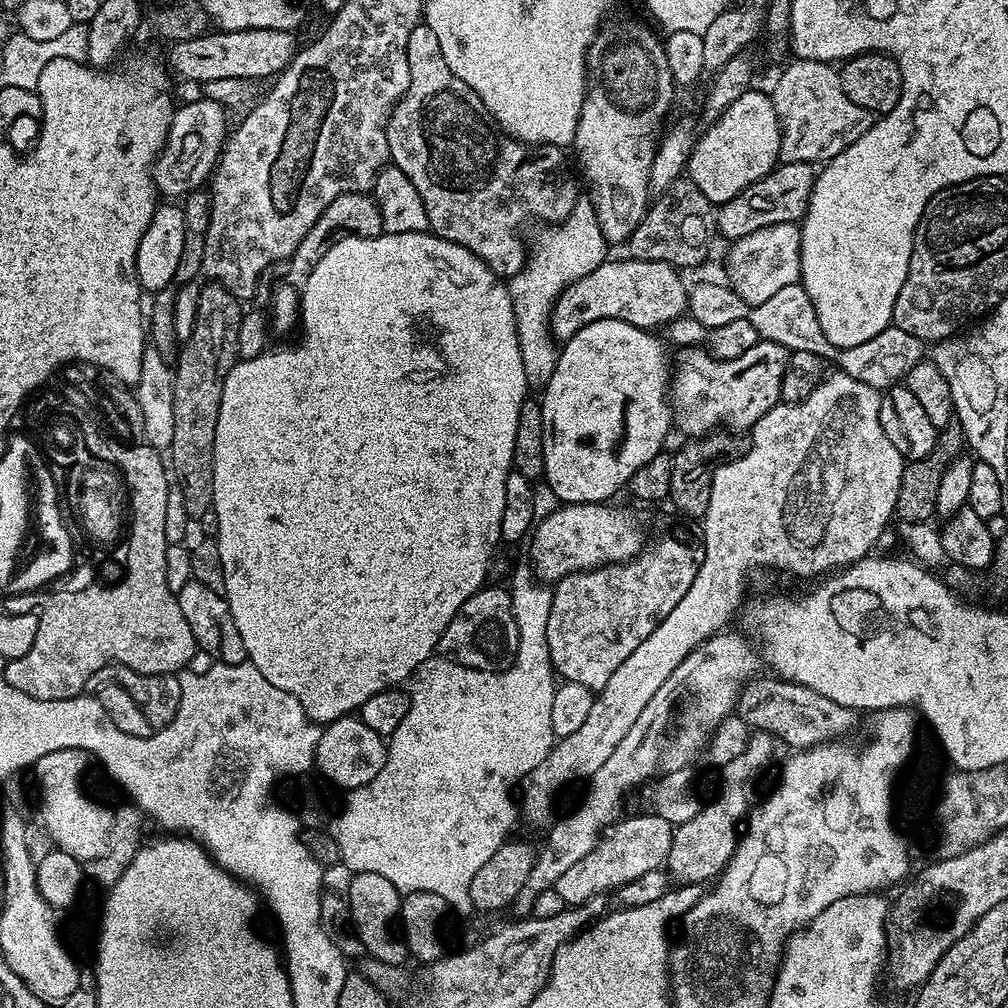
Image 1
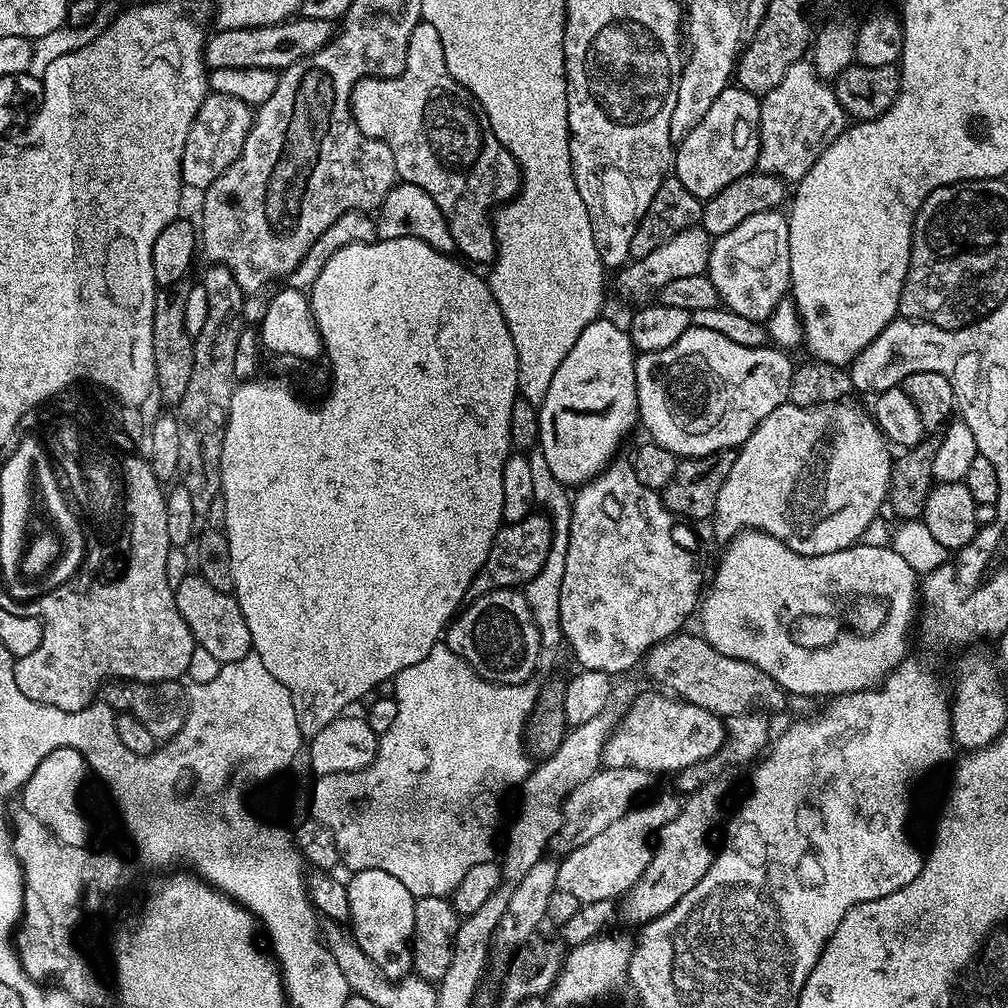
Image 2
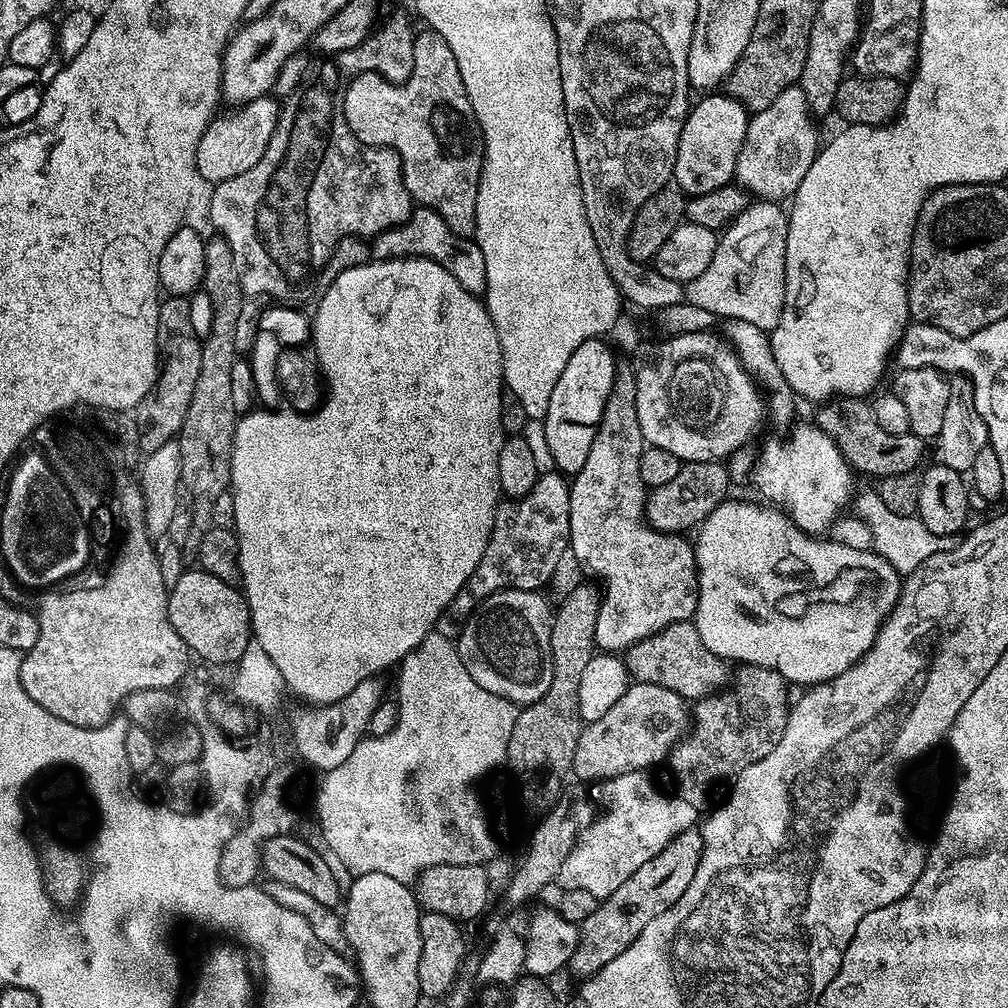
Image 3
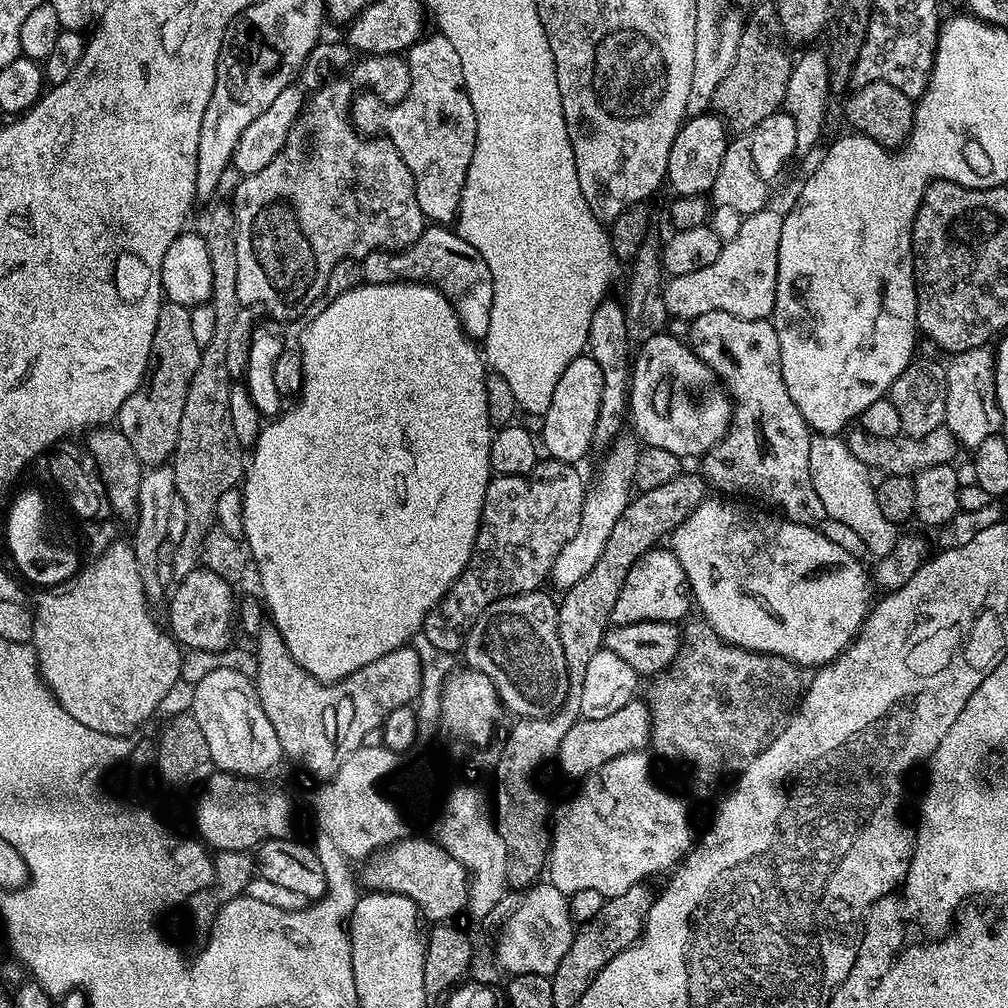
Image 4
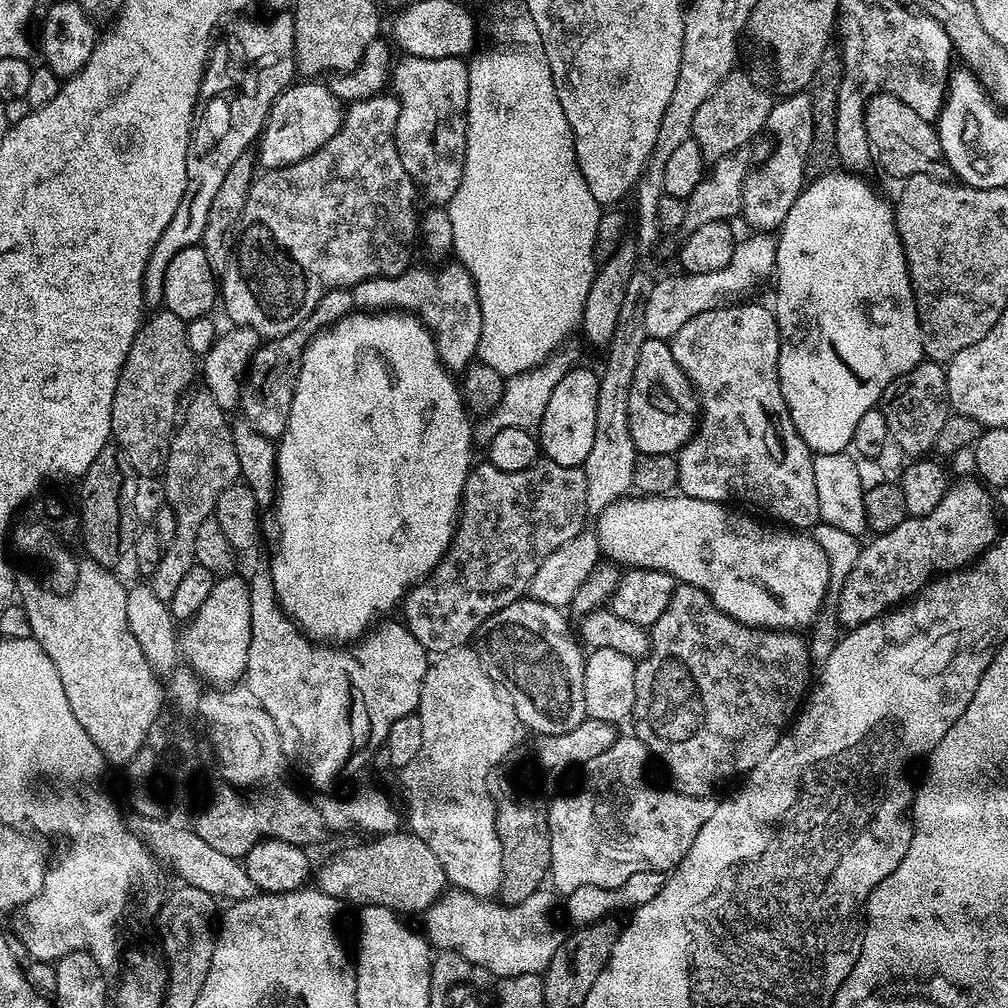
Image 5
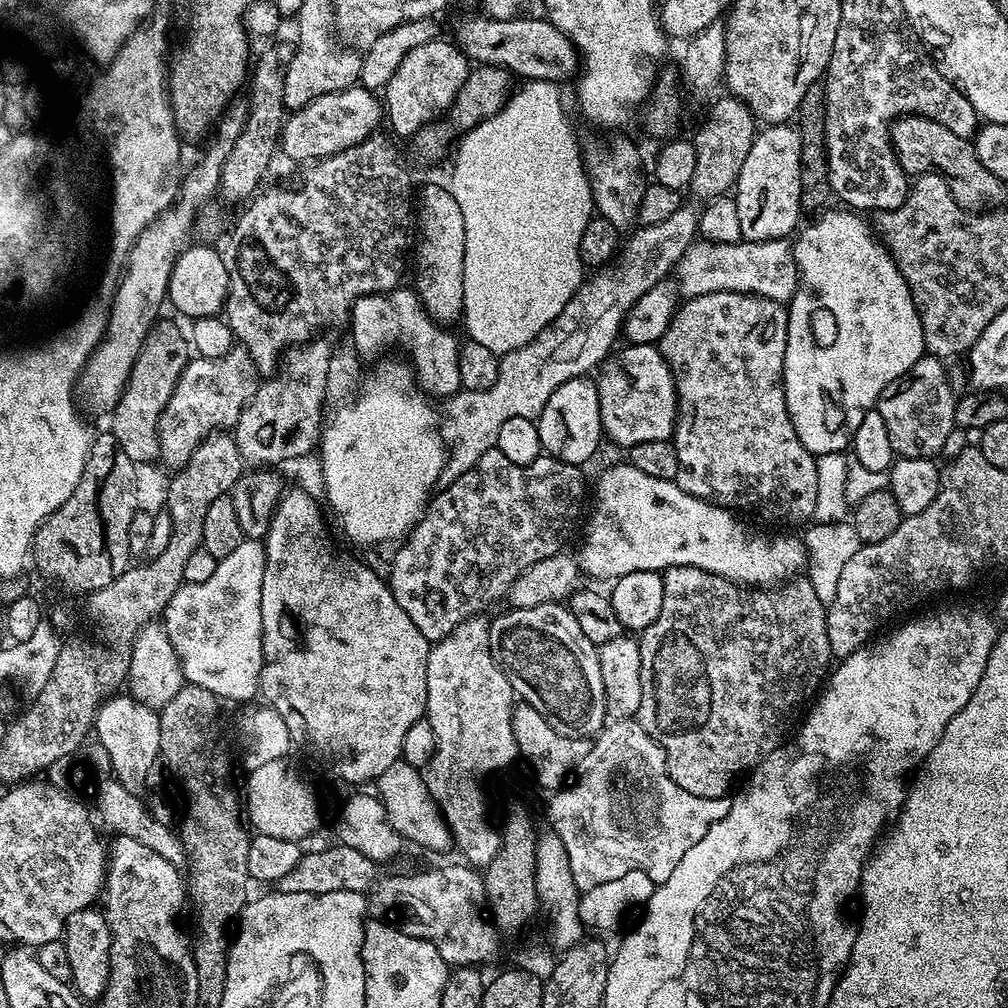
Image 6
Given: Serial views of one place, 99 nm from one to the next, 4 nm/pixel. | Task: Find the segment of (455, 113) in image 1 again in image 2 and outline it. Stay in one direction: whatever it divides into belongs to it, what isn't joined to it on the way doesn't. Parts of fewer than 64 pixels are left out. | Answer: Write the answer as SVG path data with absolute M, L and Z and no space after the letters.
M421 19L420 23L414 26L414 34L410 34L410 46L406 50L406 66L401 76L366 76L356 83L352 91L352 117L358 126L358 130L362 130L362 134L366 134L375 140L381 140L390 150L390 154L394 154L396 174L403 183L422 186L422 190L426 190L426 194L430 194L430 198L434 198L434 202L438 202L438 210L442 210L442 214L446 218L446 226L450 226L450 234L456 243L456 252L465 261L471 262L473 265L491 265L492 261L496 259L494 209L517 195L522 181L516 167L516 160L498 142L498 138L494 134L494 130L490 126L480 103L450 74L450 70L446 66L446 54L442 50L442 38L438 34L438 30L434 30L434 26L430 26L430 22Z

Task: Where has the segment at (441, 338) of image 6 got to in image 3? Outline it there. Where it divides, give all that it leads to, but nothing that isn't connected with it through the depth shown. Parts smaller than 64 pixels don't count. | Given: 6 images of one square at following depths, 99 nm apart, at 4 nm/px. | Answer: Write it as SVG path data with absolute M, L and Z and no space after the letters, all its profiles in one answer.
M413 207L410 218L406 218L406 222L371 237L370 247L373 260L421 256L438 262L446 270L450 270L450 274L458 282L462 282L466 290L475 294L482 294L486 290L486 258L482 258L482 250L476 244L475 239L454 234L454 230L446 226L444 219L433 208Z

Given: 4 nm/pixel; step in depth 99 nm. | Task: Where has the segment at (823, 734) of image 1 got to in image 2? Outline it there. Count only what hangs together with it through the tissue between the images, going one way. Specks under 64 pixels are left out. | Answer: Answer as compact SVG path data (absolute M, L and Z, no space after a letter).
M688 630L655 644L648 651L642 668L648 671L650 679L657 680L661 684L659 687L673 697L685 700L687 704L702 706L702 710L710 710L721 718L749 715L759 696L764 708L780 708L786 699L784 689L776 685L774 678L758 670L758 666L714 650L703 635L691 636Z

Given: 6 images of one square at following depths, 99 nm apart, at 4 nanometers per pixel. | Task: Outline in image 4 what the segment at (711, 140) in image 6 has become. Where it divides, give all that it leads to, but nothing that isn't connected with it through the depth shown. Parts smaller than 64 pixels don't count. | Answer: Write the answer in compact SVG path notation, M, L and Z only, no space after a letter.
M771 3L760 4L753 10L752 16L747 17L746 27L742 38L738 42L738 50L734 54L734 62L730 66L730 70L726 74L726 78L722 78L722 82L718 82L718 90L714 90L714 98L712 99L712 108L715 115L724 121L725 125L733 133L739 134L745 130L751 130L758 126L758 122L763 120L771 121L772 115L776 111L781 111L784 103L784 95L786 94L786 82L792 73L793 57L788 57L788 52L771 36L770 33L778 28L778 17L776 9Z

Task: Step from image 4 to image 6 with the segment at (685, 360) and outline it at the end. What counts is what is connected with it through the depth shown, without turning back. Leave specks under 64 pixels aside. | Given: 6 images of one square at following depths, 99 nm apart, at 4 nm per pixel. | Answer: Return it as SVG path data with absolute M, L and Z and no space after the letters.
M631 344L609 355L598 372L601 429L624 450L642 442L671 441L676 430L678 397L672 367L656 344Z

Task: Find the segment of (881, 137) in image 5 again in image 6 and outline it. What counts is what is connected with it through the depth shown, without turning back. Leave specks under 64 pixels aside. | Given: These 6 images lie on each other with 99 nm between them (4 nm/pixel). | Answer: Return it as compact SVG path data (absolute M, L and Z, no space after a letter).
M898 116L890 125L892 149L909 173L937 172L948 184L952 196L969 210L988 210L1005 203L1005 181L999 180L976 157L976 149L965 137L954 134L942 122L934 122L925 116Z

